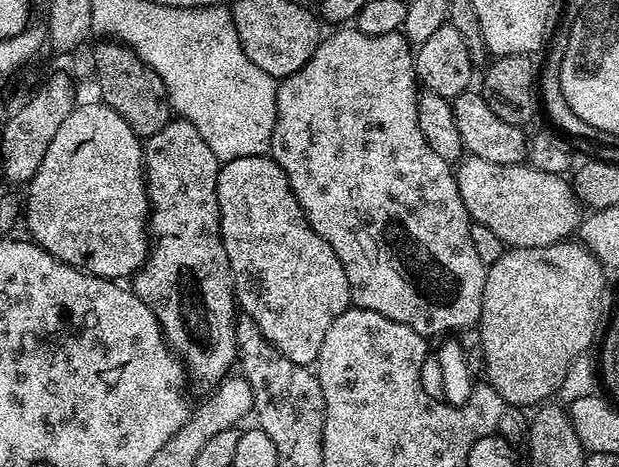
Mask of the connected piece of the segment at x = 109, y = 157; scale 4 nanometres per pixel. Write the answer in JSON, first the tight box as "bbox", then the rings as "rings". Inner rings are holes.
{"bbox":[24,102,150,282],"rings":[[[95,102],[95,104],[79,103],[74,106],[68,118],[61,123],[60,128],[56,130],[52,137],[52,142],[48,143],[48,150],[44,151],[39,168],[28,181],[28,189],[26,192],[26,202],[24,198],[24,222],[26,218],[26,228],[29,239],[33,240],[48,254],[52,254],[62,263],[78,268],[82,272],[88,272],[91,276],[99,276],[105,280],[122,282],[133,277],[134,273],[142,267],[142,263],[146,261],[148,255],[148,217],[150,214],[150,199],[146,193],[146,166],[144,163],[144,144],[143,141],[132,130],[132,126],[128,126],[128,122],[124,122],[124,118],[120,118],[120,114],[116,114],[116,110],[112,110],[107,104]]]}

